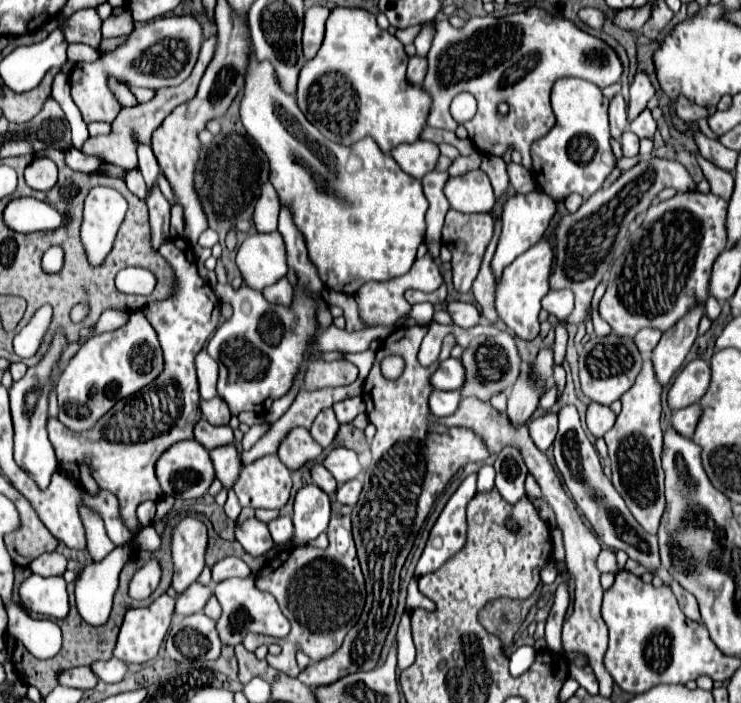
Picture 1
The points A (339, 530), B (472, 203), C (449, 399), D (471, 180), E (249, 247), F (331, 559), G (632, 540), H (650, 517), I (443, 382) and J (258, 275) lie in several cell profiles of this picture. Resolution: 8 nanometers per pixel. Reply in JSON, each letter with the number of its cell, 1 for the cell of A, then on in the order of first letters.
{"A":1,"B":2,"C":3,"D":2,"E":4,"F":1,"G":5,"H":6,"I":7,"J":4}

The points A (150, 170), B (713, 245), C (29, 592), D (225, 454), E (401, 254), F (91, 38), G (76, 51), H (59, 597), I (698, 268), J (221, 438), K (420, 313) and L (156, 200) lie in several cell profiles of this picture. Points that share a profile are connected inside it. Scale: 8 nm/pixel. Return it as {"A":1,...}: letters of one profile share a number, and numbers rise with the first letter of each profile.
{"A":1,"B":2,"C":3,"D":4,"E":5,"F":6,"G":7,"H":3,"I":2,"J":8,"K":9,"L":10}

